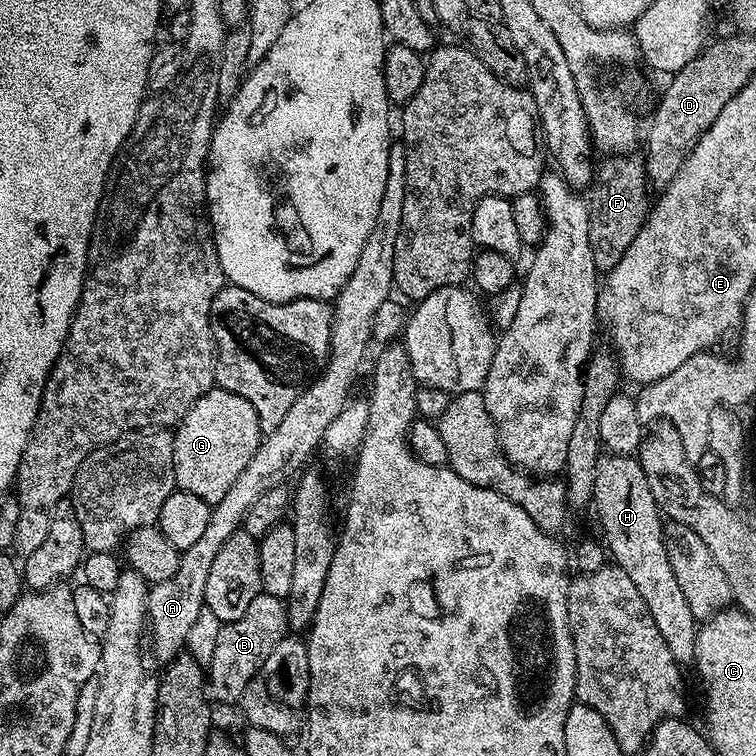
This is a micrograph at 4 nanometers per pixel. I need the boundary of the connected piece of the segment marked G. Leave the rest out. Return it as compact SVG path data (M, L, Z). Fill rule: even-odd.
M213 386L190 406L190 410L175 425L174 474L176 486L181 492L195 494L202 502L216 505L222 502L230 486L238 482L238 474L246 470L250 458L258 450L262 433L258 410L238 394Z

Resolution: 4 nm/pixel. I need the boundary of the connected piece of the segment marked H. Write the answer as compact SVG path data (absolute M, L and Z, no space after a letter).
M601 455L594 474L592 504L600 519L600 528L604 531L602 543L607 555L618 567L626 570L638 594L642 594L642 602L646 602L646 610L650 610L650 618L654 618L658 634L662 634L666 646L670 646L670 654L674 654L681 666L691 665L696 659L694 646L698 621L694 614L690 614L690 605L682 595L678 578L674 578L664 545L665 525L660 524L662 513L654 502L650 482L646 482L646 474L636 456Z

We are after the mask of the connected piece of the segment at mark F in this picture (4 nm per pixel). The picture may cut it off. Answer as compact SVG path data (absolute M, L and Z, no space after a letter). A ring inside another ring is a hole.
M612 154L605 160L608 161L606 161L601 168L599 165L599 167L595 169L594 179L590 185L590 191L587 193L586 199L588 201L590 250L592 251L592 257L594 258L597 269L599 269L601 273L607 274L614 266L618 266L622 254L626 254L626 250L630 250L630 242L634 242L638 230L644 224L644 218L646 215L646 204L644 208L644 202L648 198L650 181L646 174L646 170L644 169L643 155Z

